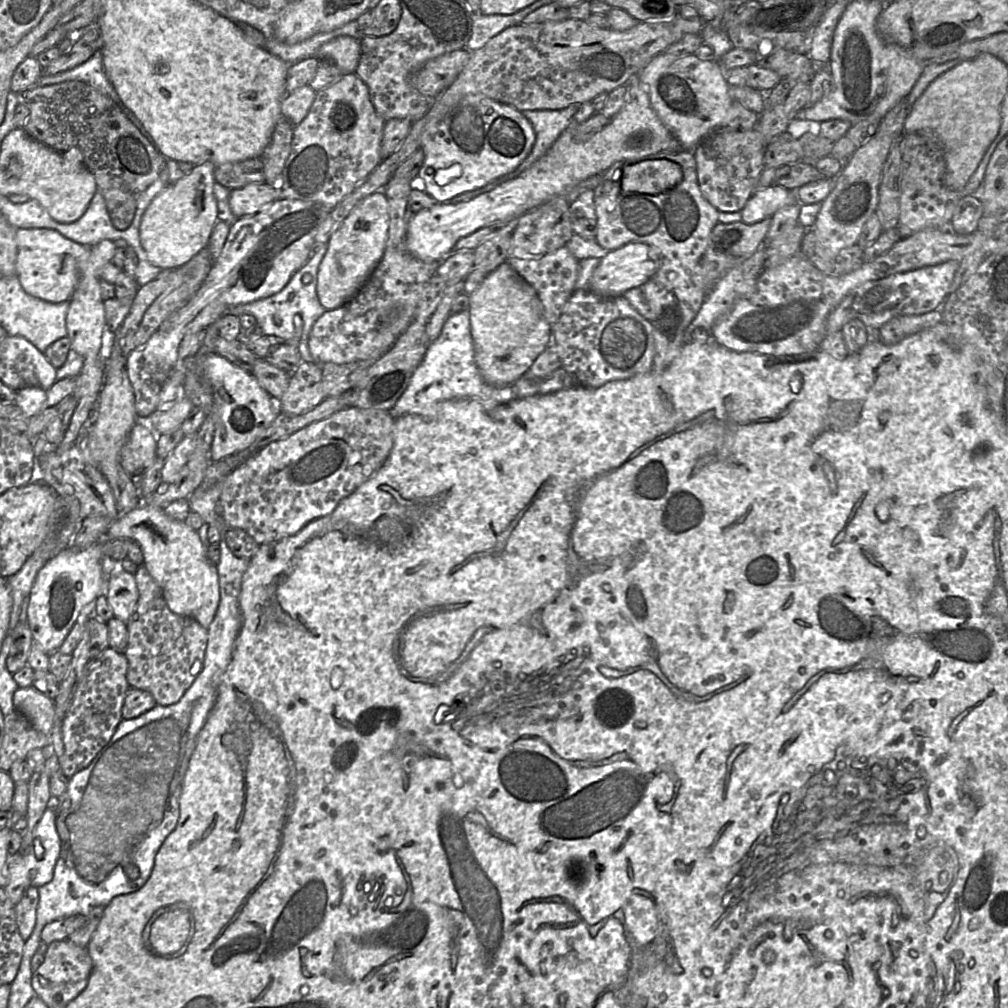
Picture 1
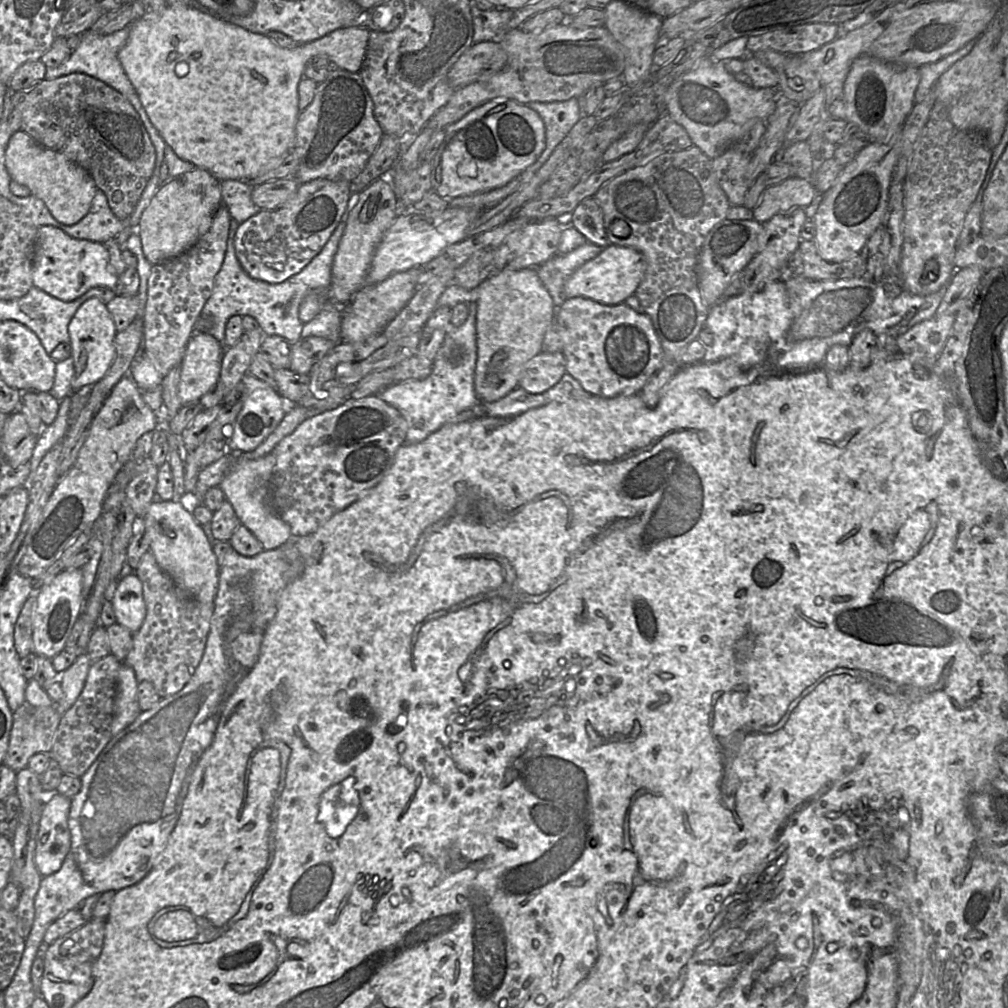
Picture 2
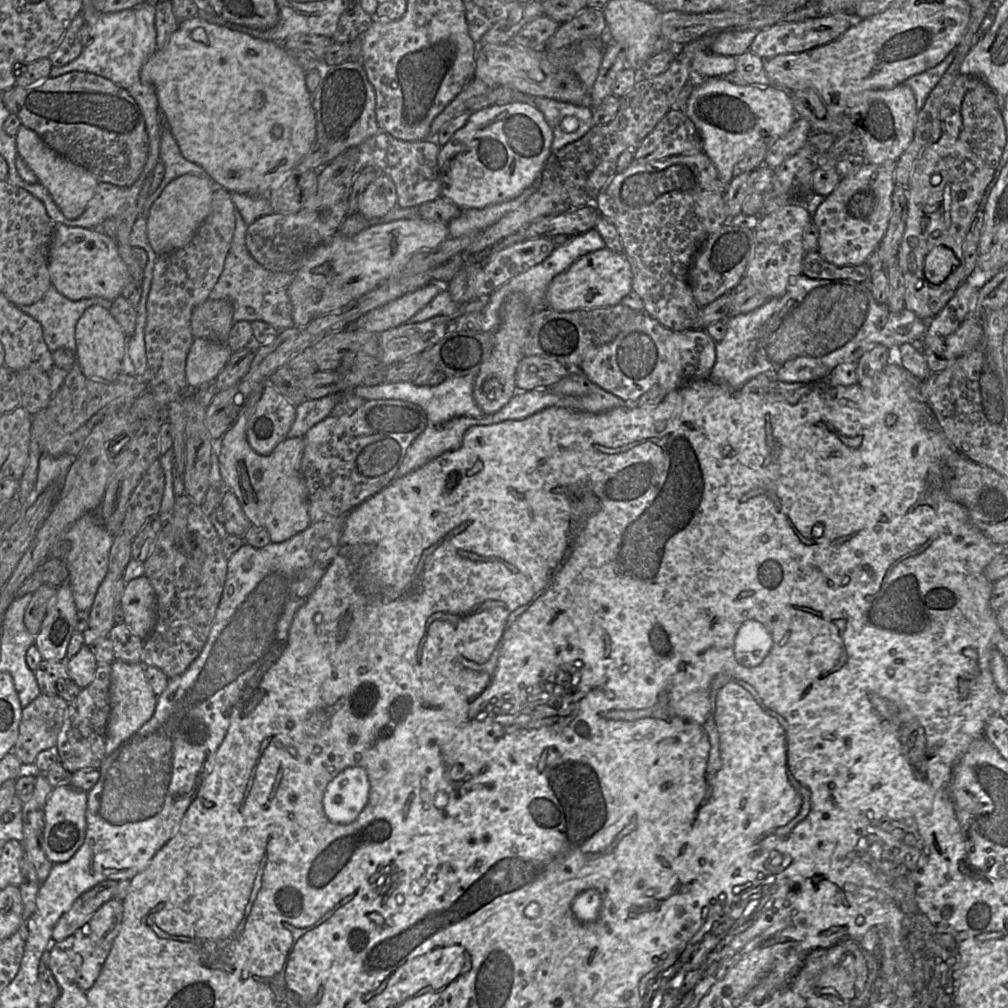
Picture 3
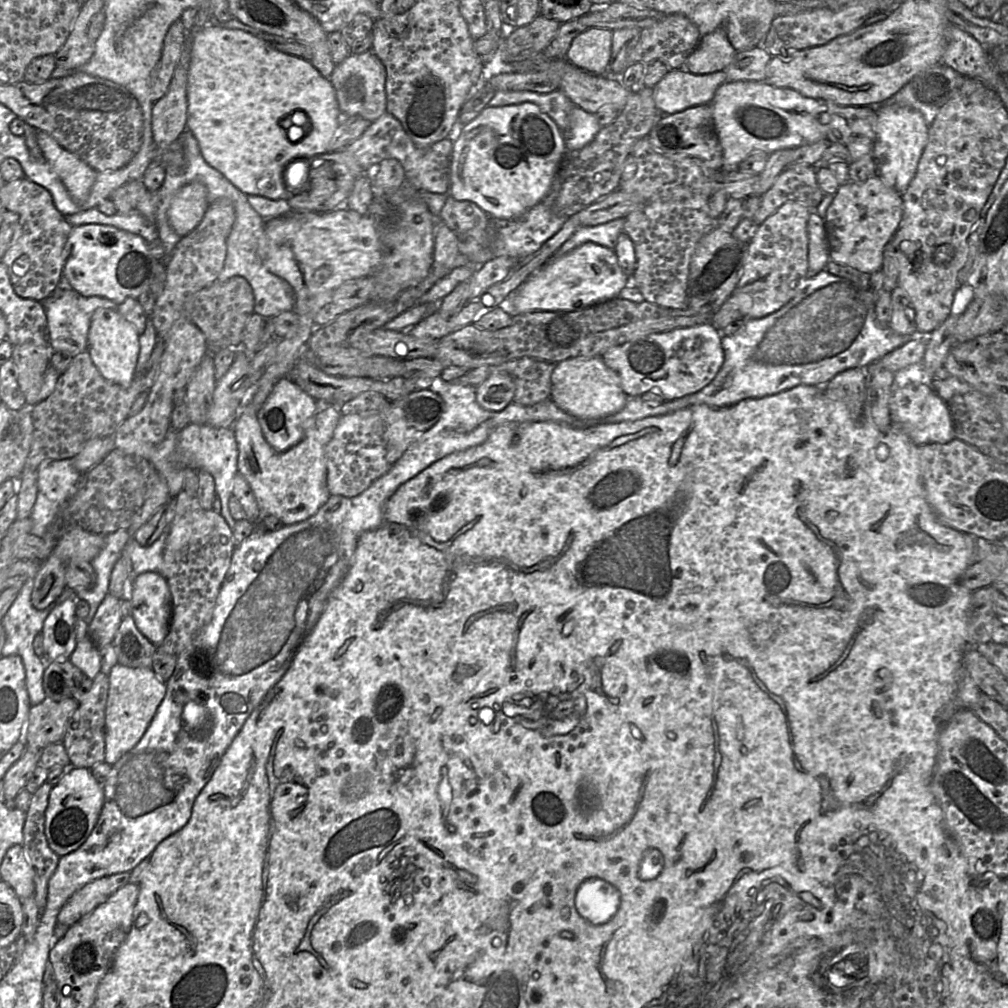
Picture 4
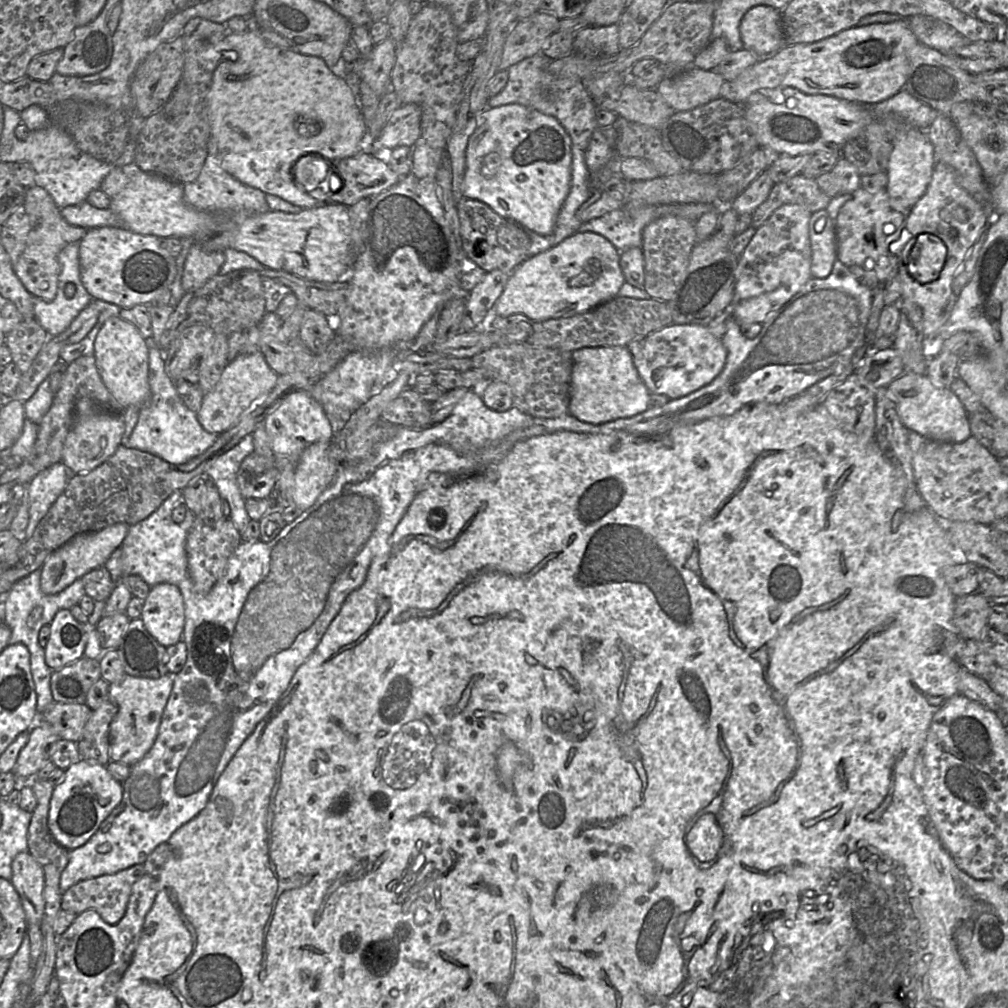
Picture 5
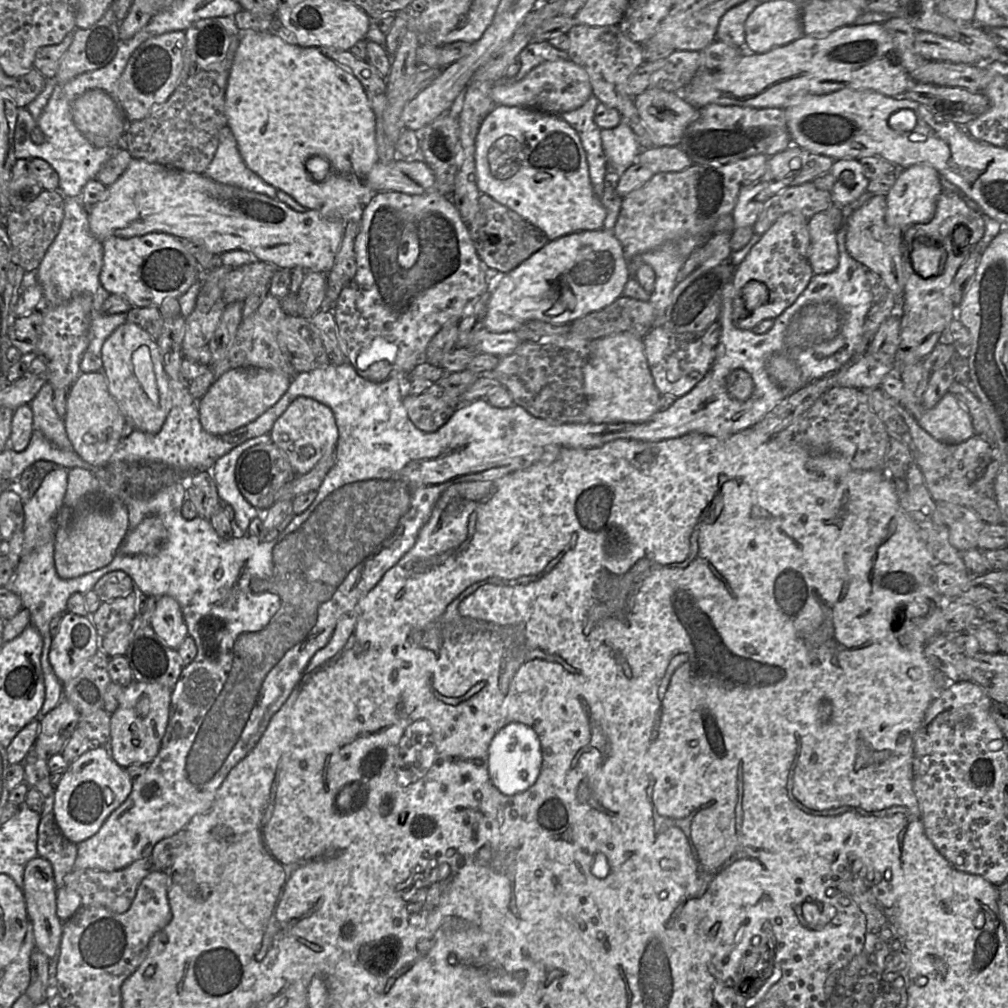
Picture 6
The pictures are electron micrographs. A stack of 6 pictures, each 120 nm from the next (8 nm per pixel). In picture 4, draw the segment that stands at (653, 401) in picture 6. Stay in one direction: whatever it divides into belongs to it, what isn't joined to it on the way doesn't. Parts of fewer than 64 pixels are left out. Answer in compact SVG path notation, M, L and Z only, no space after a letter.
M600 356L574 357L557 363L551 375L550 398L565 412L579 419L598 419L622 410L629 396L621 387L618 373L609 368Z

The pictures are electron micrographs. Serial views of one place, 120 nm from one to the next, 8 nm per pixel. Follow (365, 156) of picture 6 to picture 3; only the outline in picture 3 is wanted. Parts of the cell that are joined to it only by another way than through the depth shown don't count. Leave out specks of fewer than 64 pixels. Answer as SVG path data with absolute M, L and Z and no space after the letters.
M199 16L180 21L167 45L162 49L157 49L144 63L140 71L141 80L151 84L155 89L163 125L171 131L182 156L201 166L215 185L230 193L239 192L254 196L266 196L280 180L296 169L299 162L315 145L316 116L312 107L313 95L306 87L305 77L306 72L287 53L281 43L255 38L249 34L207 22Z

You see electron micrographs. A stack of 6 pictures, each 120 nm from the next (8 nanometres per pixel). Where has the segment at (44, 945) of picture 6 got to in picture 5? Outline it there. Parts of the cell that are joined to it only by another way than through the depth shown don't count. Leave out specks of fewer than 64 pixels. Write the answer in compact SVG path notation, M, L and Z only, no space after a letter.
M20 852L11 863L11 883L21 899L28 924L40 925L44 913L44 872L29 852Z

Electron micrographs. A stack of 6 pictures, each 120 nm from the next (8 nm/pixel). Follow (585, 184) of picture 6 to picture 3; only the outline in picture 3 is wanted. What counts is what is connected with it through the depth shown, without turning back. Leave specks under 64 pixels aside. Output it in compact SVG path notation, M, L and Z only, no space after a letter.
M527 102L494 104L476 111L438 153L440 197L461 209L510 201L540 178L552 154L552 141L553 131L544 115Z

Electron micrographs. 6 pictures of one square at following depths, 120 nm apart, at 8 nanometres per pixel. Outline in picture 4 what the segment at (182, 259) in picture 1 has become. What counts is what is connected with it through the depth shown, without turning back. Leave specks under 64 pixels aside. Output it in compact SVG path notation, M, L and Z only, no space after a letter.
M192 181L184 185L175 193L168 209L171 228L181 237L188 235L202 221L209 205L203 183Z

